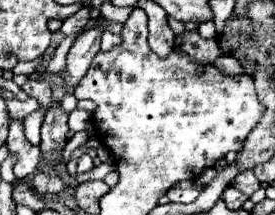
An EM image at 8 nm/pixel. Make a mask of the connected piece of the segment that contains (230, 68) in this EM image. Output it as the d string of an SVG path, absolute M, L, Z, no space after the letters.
M223 55L219 57L215 63L213 63L223 75L229 75L229 77L239 77L239 75L245 75L245 69L243 65L239 65L239 61L231 55Z

